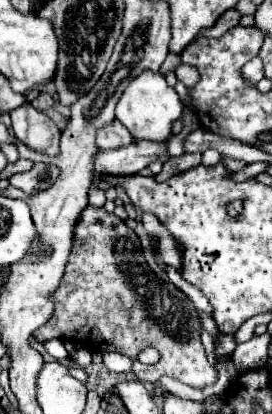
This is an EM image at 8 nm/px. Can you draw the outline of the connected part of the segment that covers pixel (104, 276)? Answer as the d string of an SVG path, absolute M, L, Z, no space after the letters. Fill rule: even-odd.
M88 205L78 217L66 271L58 289L52 293L52 301L54 301L52 317L32 333L32 337L38 343L46 343L56 337L56 339L74 339L80 343L104 345L104 347L86 347L86 349L100 351L100 353L118 351L122 355L128 355L132 359L132 373L140 381L154 383L164 375L176 377L182 383L188 383L192 387L202 387L216 381L216 369L208 363L204 345L200 341L200 333L198 333L200 319L198 319L196 307L172 283L166 283L156 277L156 273L144 261L138 235L120 217L116 217L114 213L108 213L104 207L98 209ZM146 347L156 347L162 353L156 365L138 363L136 355Z

